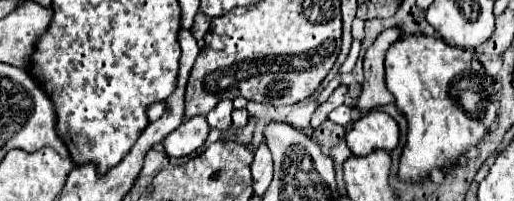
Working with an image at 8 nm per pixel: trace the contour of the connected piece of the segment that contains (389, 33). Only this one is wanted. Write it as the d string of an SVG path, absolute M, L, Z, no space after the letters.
M397 28L385 30L379 34L379 38L373 42L373 46L365 52L365 82L363 82L363 90L361 96L357 100L357 112L359 118L369 114L371 110L391 104L395 98L389 94L387 86L385 86L385 70L383 70L383 58L387 48L401 36L401 32Z

